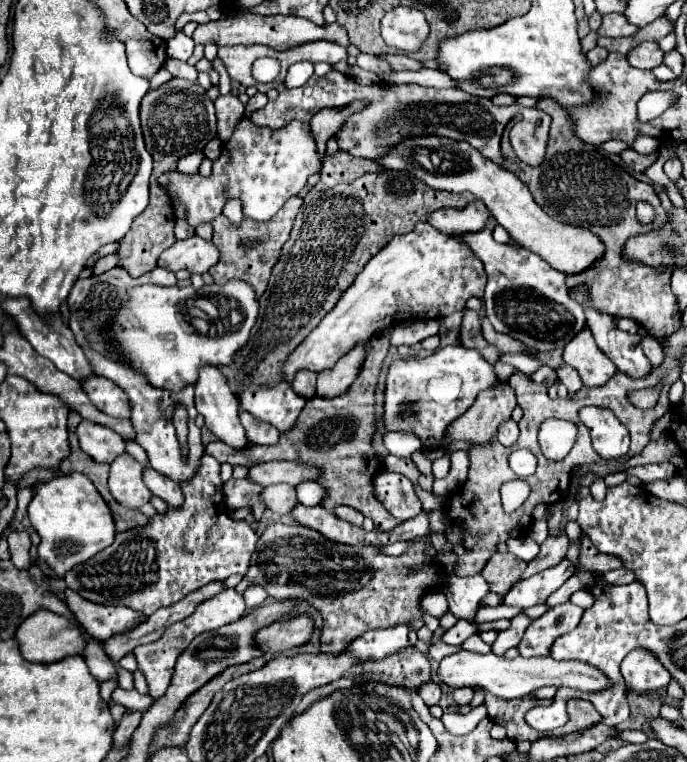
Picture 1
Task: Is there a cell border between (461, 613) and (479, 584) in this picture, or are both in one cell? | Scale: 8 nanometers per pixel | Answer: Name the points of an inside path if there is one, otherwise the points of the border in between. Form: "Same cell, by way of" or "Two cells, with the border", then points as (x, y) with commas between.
Same cell, by way of (463, 603)

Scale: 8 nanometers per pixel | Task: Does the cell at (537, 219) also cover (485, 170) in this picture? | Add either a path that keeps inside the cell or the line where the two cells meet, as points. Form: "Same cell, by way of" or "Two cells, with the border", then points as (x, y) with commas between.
Same cell, by way of (500, 187)

